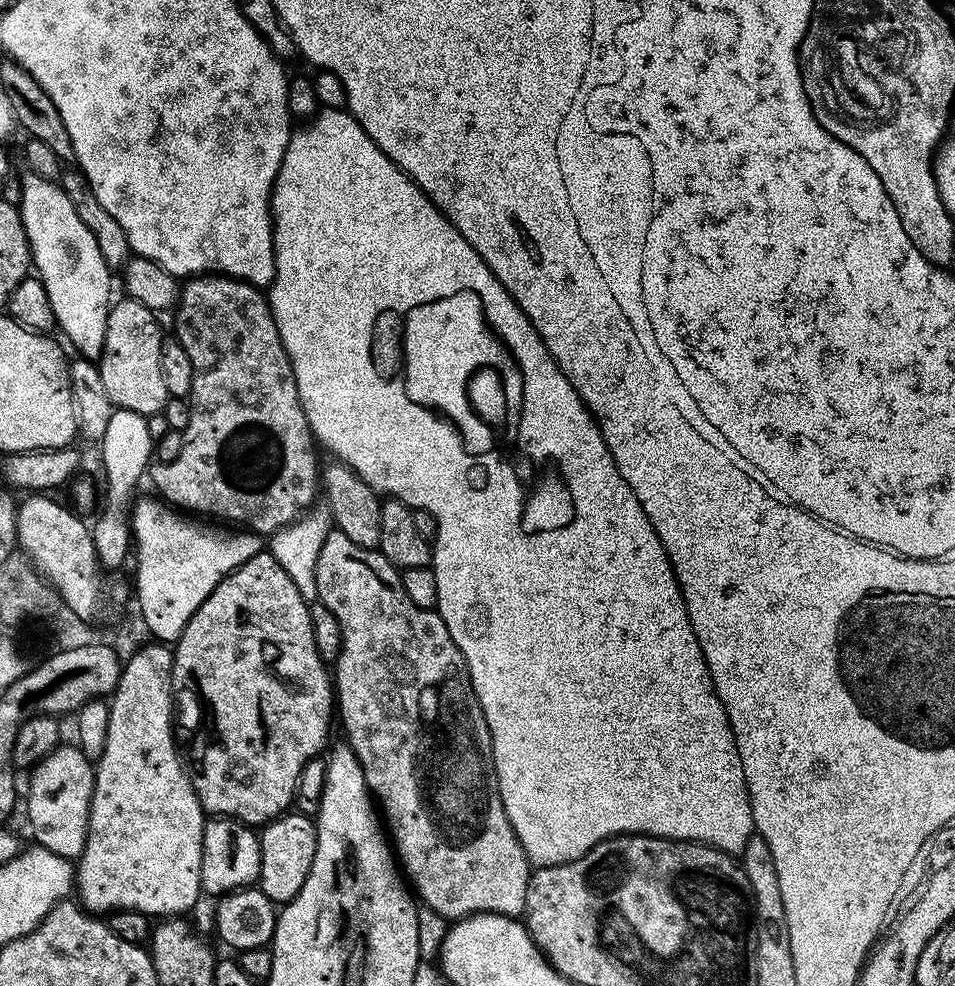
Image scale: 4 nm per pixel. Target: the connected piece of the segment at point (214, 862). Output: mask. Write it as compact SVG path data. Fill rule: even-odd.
M212 818L202 834L200 886L205 893L219 898L229 892L255 885L260 878L260 837L247 823L231 818Z

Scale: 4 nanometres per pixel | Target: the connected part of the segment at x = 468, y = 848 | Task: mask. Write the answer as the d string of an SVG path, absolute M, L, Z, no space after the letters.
M335 530L329 531L326 542L322 542L322 550L318 554L316 563L316 581L319 603L327 606L330 614L338 618L338 626L342 630L342 650L334 665L334 700L338 705L338 720L339 723L340 720L344 723L344 732L348 735L346 743L354 750L362 766L362 774L368 783L368 790L372 793L375 803L382 809L382 816L386 821L386 828L390 833L399 867L407 883L414 889L423 907L433 908L439 916L449 922L463 920L467 916L477 916L480 913L519 917L526 906L526 890L530 875L528 855L524 853L523 846L518 842L510 826L510 818L502 806L500 787L496 781L496 767L492 761L490 730L486 726L482 706L474 694L466 658L462 650L458 650L454 638L450 638L450 630L446 630L444 616L439 611L419 608L414 606L414 602L410 602L406 590L402 590L400 572L379 550L358 546L355 542L350 542L346 534Z

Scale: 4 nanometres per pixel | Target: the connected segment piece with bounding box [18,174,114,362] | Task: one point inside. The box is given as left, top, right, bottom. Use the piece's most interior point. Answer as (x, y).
(78, 281)

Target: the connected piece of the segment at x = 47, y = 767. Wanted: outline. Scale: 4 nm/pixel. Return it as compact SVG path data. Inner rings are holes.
M67 742L61 743L50 754L42 757L31 769L32 777L28 780L28 824L36 835L35 843L46 850L54 850L54 854L62 854L69 858L79 858L84 849L84 839L88 836L88 815L92 805L92 791L96 774L93 761L82 754L79 746Z

